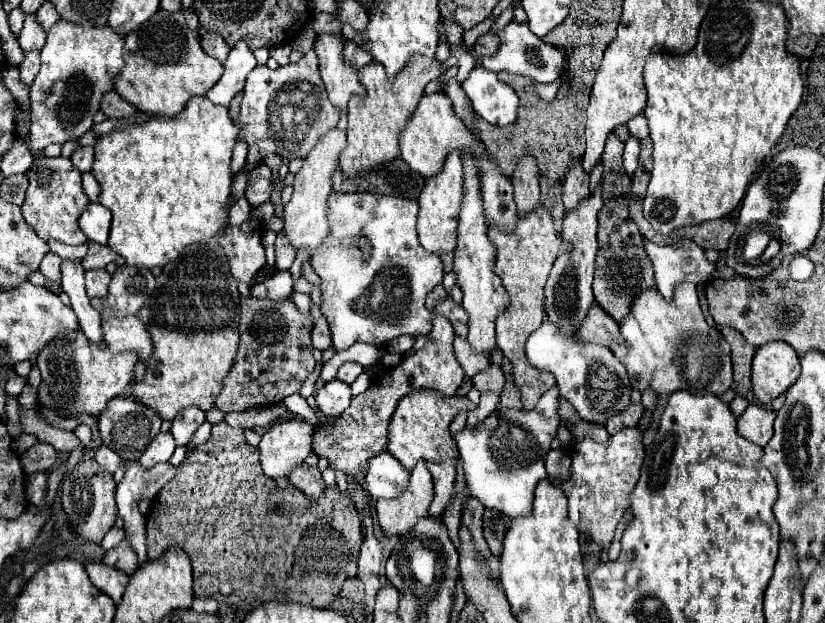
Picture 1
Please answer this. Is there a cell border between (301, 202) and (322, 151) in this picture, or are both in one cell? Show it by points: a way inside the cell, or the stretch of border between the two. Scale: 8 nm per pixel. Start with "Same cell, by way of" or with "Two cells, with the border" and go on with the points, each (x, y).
Same cell, by way of (308, 195)

